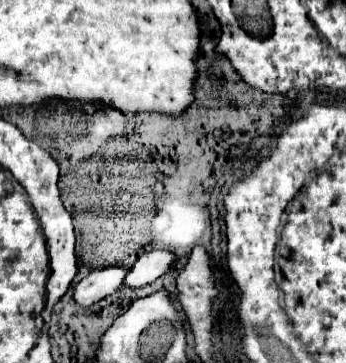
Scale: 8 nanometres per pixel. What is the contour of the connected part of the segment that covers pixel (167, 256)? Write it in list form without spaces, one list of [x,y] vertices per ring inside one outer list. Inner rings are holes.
[[[148,251],[148,253],[144,253],[128,269],[124,285],[130,287],[130,289],[136,289],[136,287],[144,287],[148,283],[154,283],[158,277],[162,277],[170,269],[170,263],[174,259],[176,257],[168,251]]]

